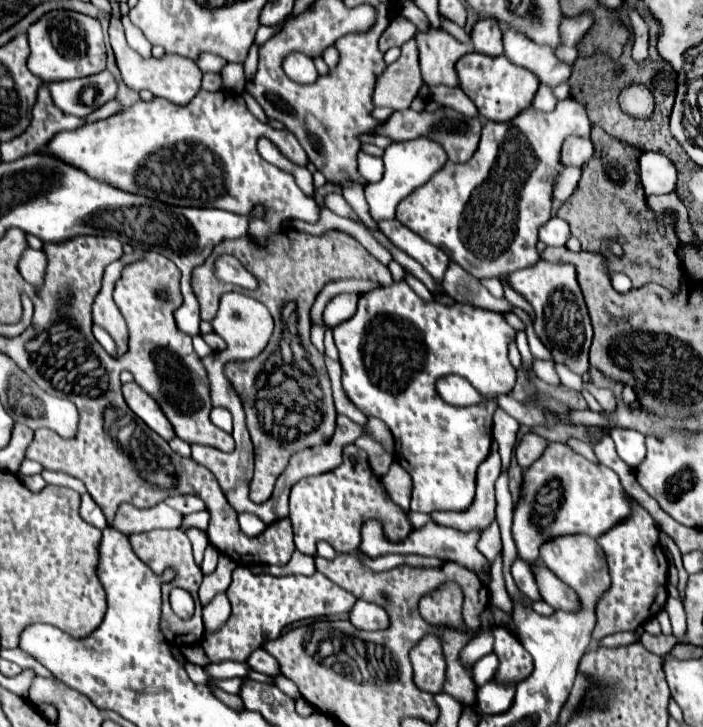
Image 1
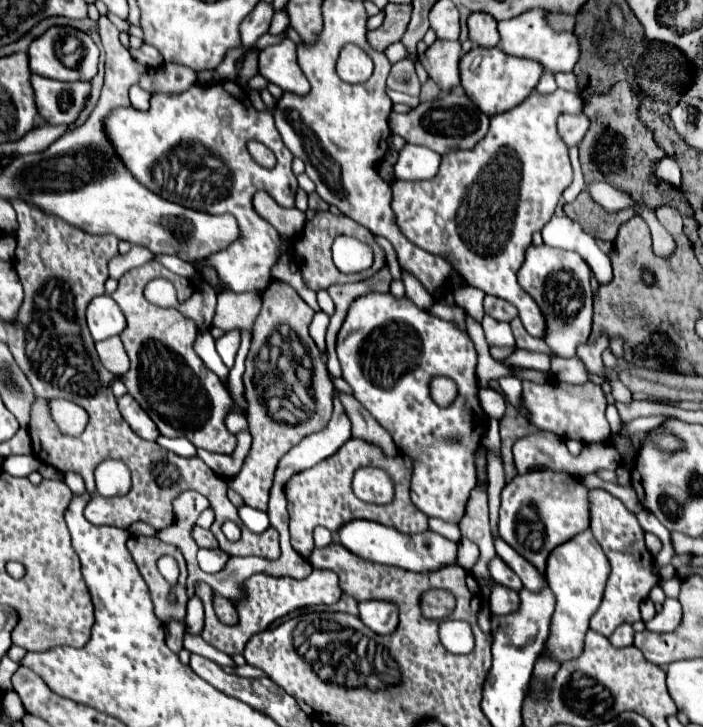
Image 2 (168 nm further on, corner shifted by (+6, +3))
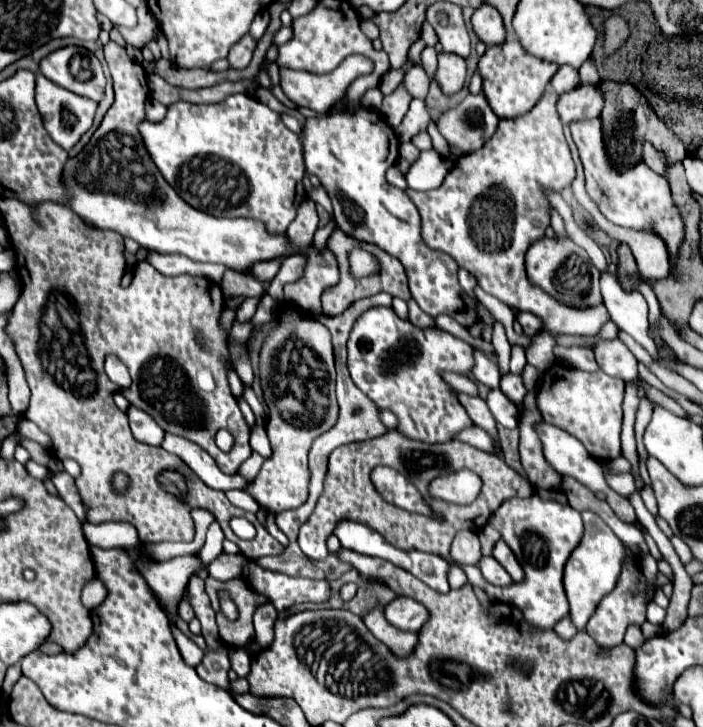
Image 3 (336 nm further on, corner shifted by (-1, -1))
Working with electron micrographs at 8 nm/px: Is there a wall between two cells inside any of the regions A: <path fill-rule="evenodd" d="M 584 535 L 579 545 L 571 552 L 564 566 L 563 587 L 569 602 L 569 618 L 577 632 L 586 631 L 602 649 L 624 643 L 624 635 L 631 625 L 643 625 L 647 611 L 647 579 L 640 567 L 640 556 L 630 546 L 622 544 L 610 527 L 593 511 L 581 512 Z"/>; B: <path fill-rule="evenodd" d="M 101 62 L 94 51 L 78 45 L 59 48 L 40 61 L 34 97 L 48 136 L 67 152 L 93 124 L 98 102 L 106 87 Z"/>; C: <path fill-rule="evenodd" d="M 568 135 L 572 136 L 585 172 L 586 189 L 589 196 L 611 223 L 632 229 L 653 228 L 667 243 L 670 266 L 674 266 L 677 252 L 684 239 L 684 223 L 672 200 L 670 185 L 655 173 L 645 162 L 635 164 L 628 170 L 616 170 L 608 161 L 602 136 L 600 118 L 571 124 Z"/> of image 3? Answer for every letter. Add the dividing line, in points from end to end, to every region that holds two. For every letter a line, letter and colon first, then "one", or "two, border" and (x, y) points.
A: two, border (623, 544), (623, 558), (616, 583), (596, 606), (584, 627), (585, 630)
B: two, border (39, 72), (56, 84), (94, 99), (97, 102)
C: one

